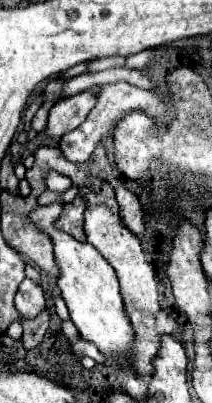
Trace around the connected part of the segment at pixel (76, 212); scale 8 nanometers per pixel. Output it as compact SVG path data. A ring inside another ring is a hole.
M78 194L70 204L62 206L62 214L56 218L56 228L70 234L72 238L86 242L86 234L84 234L84 208L86 208L86 200L82 194Z

